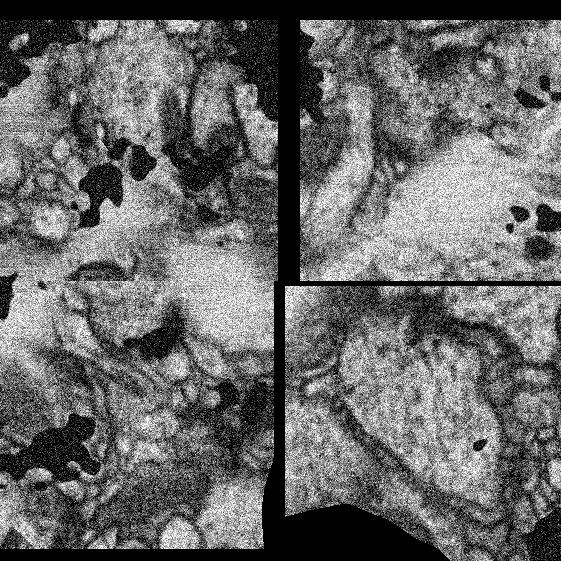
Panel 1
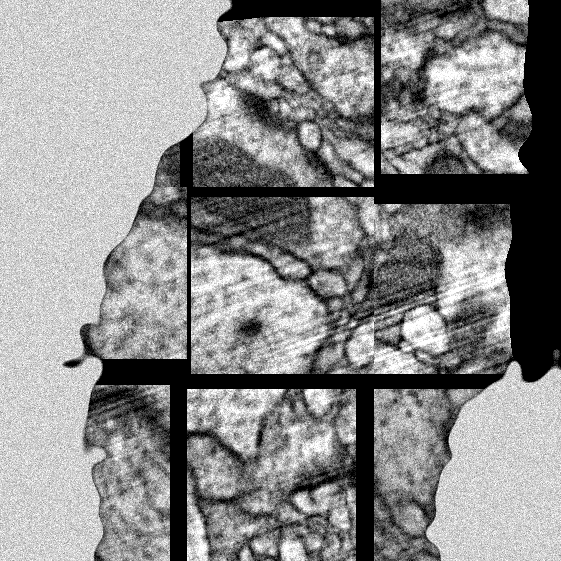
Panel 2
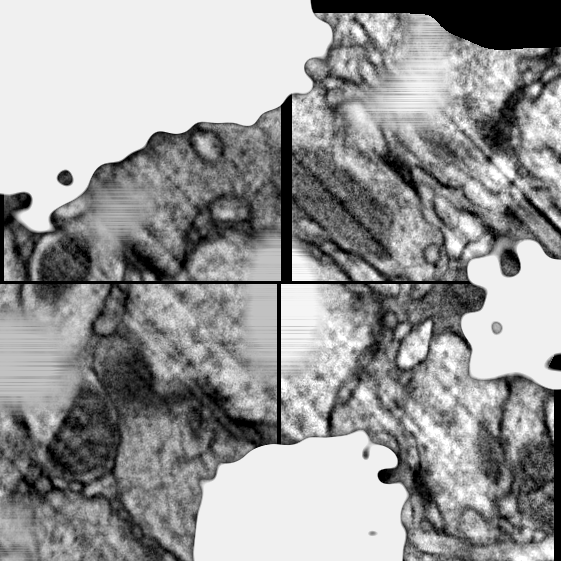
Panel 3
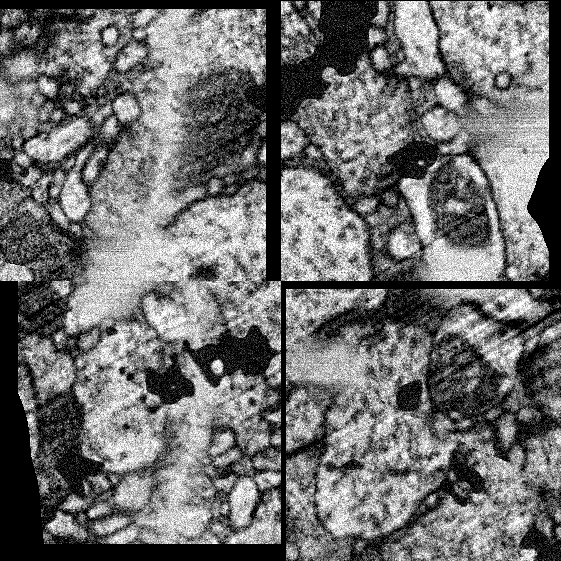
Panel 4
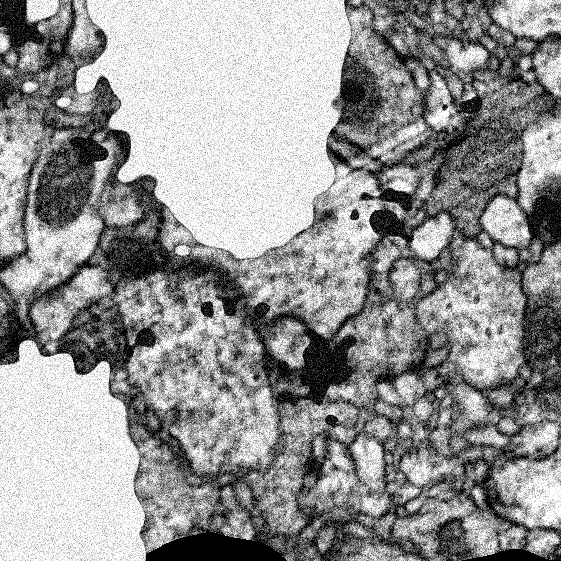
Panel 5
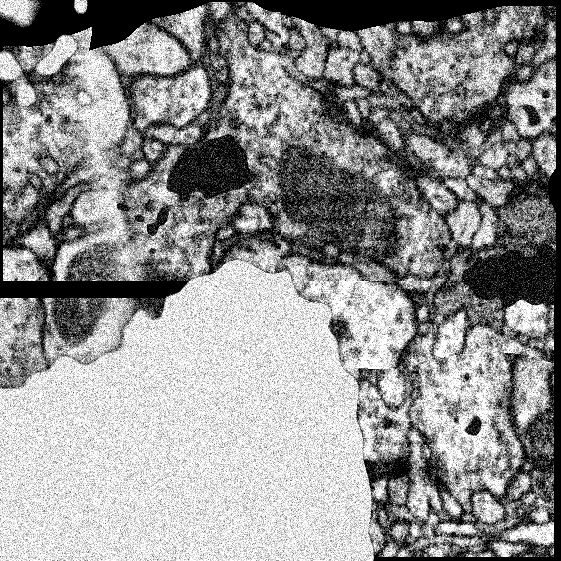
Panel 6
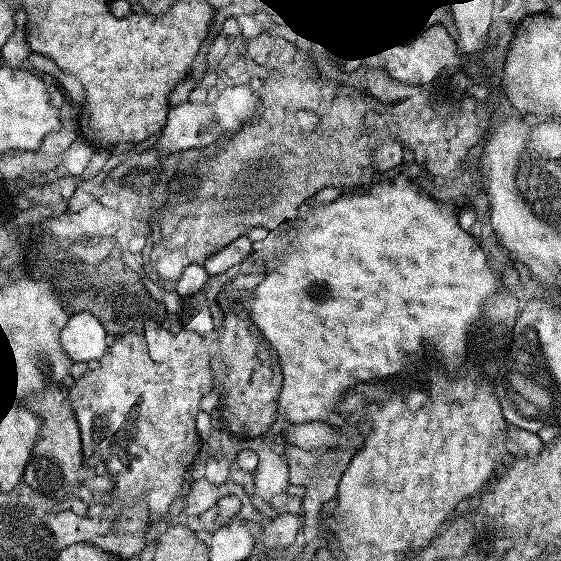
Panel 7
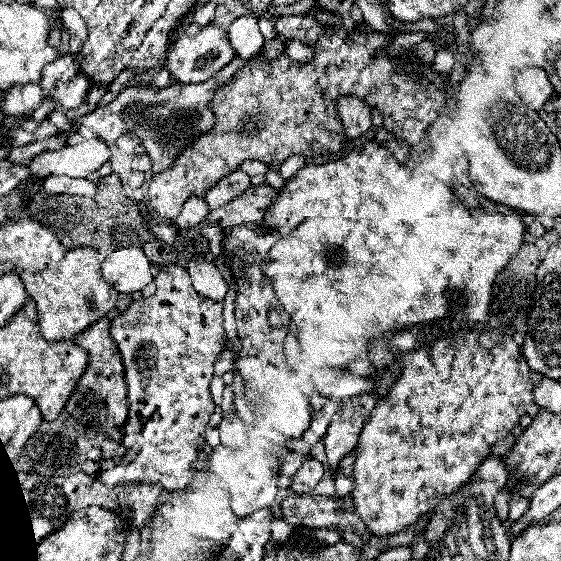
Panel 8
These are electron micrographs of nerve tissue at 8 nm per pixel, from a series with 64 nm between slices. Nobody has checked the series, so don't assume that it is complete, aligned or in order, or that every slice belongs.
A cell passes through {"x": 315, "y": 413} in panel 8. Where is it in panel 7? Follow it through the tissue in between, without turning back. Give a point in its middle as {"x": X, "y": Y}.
{"x": 303, "y": 465}

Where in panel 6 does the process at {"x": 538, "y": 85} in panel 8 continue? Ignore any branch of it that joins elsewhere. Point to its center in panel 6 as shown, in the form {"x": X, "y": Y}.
{"x": 91, "y": 207}

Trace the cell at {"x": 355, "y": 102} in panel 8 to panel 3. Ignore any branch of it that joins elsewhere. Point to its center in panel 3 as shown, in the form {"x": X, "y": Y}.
{"x": 228, "y": 209}

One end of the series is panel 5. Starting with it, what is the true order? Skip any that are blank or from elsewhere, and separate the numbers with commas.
5, 4, 2, 6, 3, 1, 7, 8

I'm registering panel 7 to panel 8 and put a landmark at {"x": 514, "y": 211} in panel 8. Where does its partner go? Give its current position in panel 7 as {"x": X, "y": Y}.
{"x": 535, "y": 260}

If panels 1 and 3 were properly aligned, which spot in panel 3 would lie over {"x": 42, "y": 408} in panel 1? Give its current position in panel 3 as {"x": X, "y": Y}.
{"x": 372, "y": 214}

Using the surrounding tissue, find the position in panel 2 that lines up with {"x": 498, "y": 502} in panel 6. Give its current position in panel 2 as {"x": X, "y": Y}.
{"x": 426, "y": 516}

